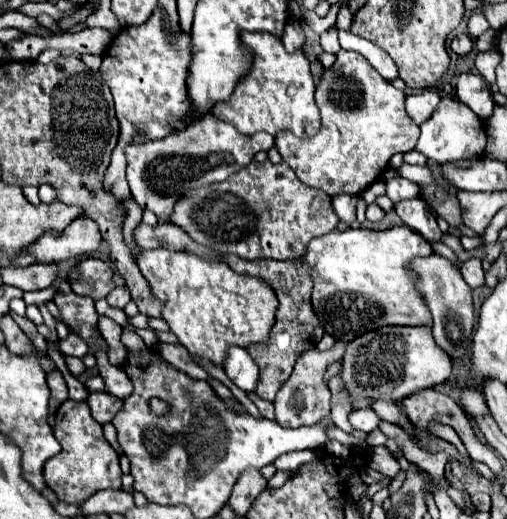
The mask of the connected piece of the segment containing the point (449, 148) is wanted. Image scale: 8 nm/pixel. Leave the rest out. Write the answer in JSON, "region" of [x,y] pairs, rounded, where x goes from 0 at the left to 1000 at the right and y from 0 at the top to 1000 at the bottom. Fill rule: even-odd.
{"region":[[[872,185],[872,197],[852,220],[852,227],[828,243],[828,266],[824,266],[821,289],[836,297],[840,304],[880,316],[880,312],[899,312],[899,308],[947,304],[947,297],[955,293],[955,274],[959,274],[955,235],[919,200],[888,185]]]}

